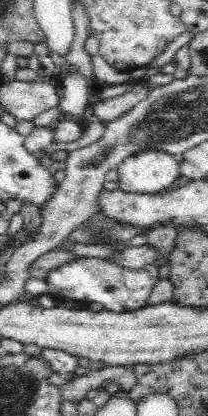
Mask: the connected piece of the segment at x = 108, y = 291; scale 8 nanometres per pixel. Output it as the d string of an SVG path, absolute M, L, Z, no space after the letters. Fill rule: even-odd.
M85 258L51 271L45 281L48 291L55 298L72 301L90 301L105 306L107 311L130 312L141 309L146 297L158 282L158 270L147 265L139 270L123 269L107 263L105 259Z

